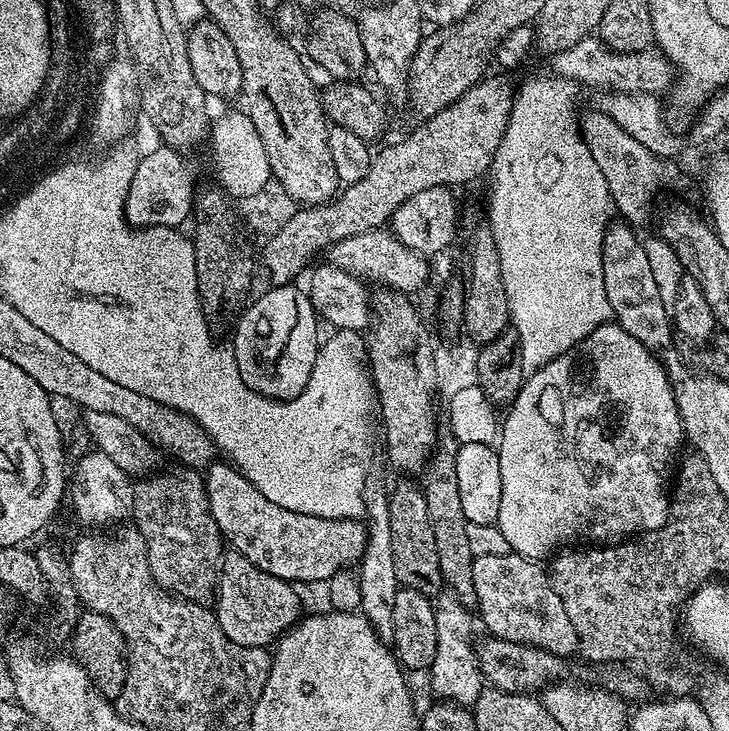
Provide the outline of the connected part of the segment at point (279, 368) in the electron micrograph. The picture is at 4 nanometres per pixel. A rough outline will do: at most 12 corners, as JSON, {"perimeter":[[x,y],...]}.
{"perimeter":[[255,297],[230,347],[242,382],[302,394],[316,365],[315,307]]}

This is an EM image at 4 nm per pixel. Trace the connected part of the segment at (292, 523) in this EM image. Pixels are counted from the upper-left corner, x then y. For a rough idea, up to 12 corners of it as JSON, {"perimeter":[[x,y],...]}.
{"perimeter":[[207,465],[227,547],[289,582],[364,557],[360,520],[282,510],[239,468]]}

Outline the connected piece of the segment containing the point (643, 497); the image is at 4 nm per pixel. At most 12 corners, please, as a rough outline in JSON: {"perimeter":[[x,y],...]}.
{"perimeter":[[609,322],[498,433],[512,551],[668,521],[663,363]]}

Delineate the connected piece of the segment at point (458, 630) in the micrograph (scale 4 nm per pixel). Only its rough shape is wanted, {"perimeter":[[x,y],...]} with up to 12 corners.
{"perimeter":[[435,597],[433,697],[471,706],[486,687],[473,613]]}

